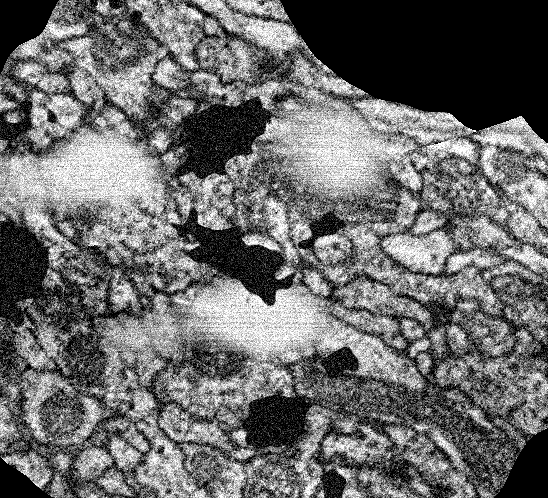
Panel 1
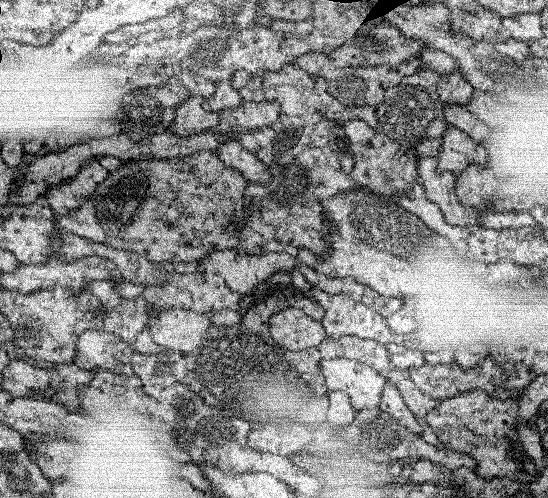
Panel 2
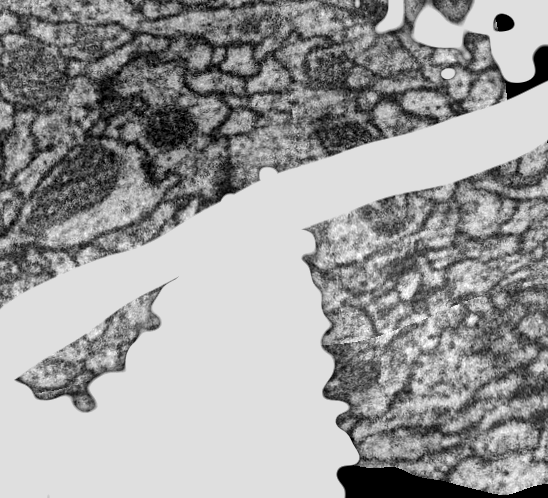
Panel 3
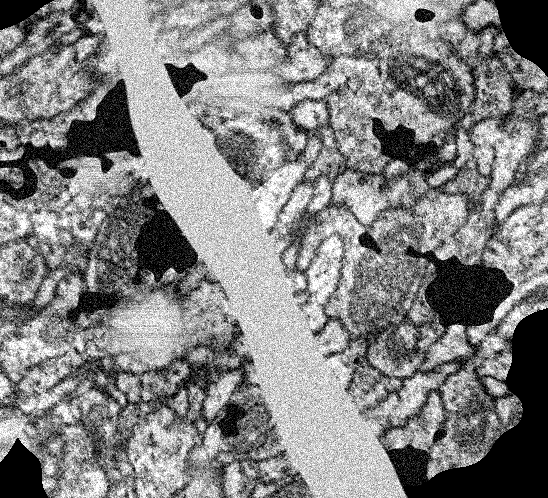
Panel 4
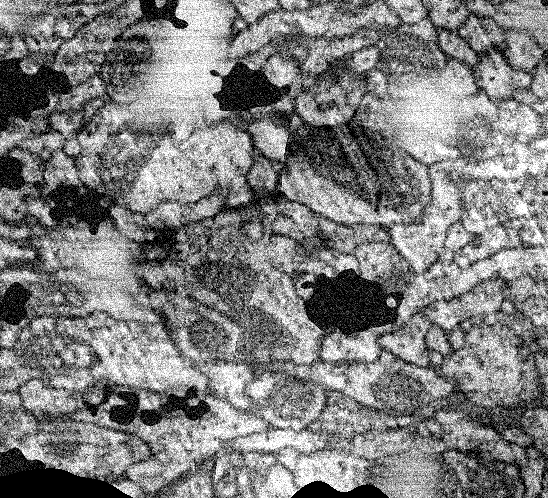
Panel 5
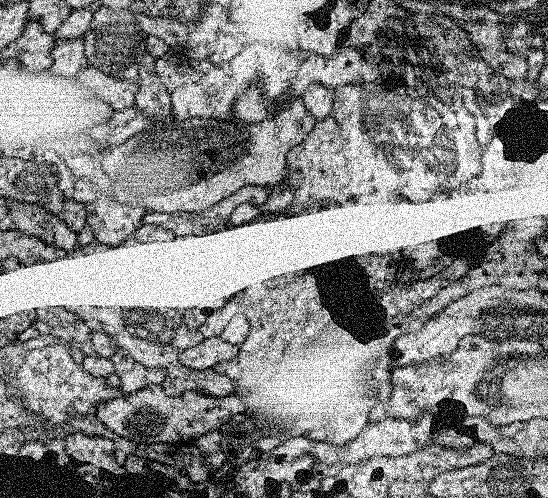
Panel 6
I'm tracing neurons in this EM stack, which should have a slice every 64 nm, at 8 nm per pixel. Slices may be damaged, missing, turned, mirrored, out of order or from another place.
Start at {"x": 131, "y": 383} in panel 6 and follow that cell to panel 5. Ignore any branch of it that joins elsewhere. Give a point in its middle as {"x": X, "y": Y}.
{"x": 406, "y": 343}

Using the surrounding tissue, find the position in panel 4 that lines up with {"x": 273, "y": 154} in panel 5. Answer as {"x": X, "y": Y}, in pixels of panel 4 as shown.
{"x": 315, "y": 153}

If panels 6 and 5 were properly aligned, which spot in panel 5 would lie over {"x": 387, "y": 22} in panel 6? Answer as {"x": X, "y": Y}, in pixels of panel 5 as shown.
{"x": 142, "y": 36}

